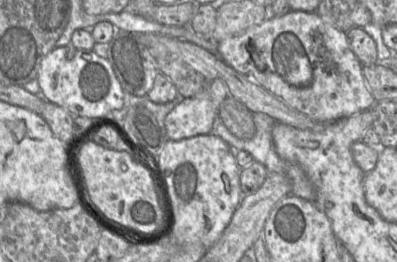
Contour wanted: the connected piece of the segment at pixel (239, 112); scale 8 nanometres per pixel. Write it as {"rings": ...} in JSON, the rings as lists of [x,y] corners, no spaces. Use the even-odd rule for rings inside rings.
{"rings":[[[230,95],[219,106],[218,117],[227,129],[240,139],[249,140],[255,135],[253,113]]]}

